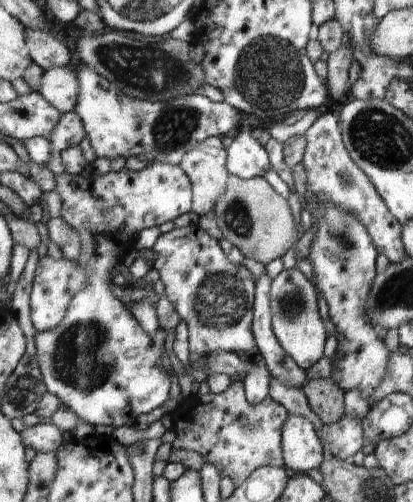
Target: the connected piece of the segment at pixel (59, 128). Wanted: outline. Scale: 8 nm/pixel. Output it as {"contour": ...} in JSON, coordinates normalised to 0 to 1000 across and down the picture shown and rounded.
{"contour":[[[169,221],[145,227],[145,239],[116,279],[131,299],[150,301],[194,289],[206,271],[211,267],[199,239],[189,235],[184,223]]]}

